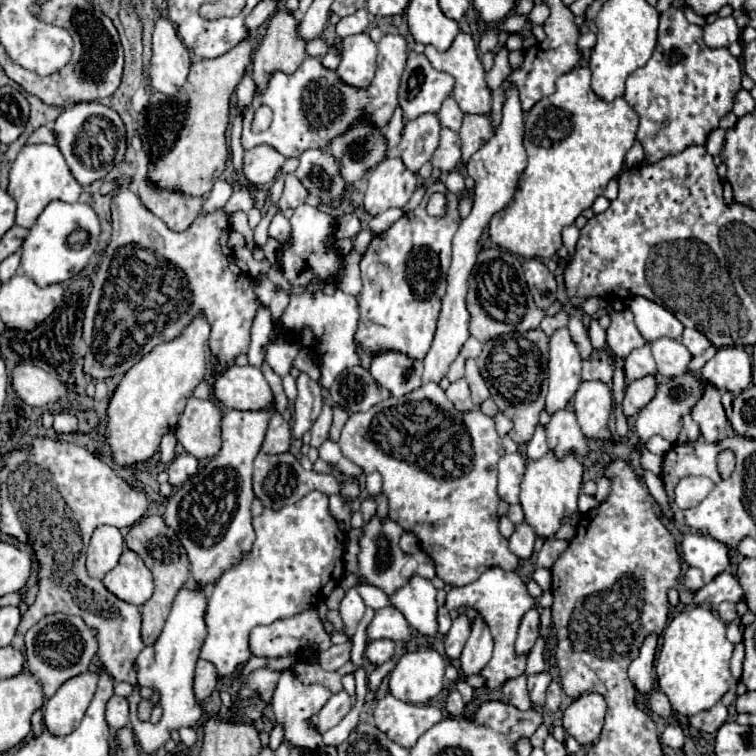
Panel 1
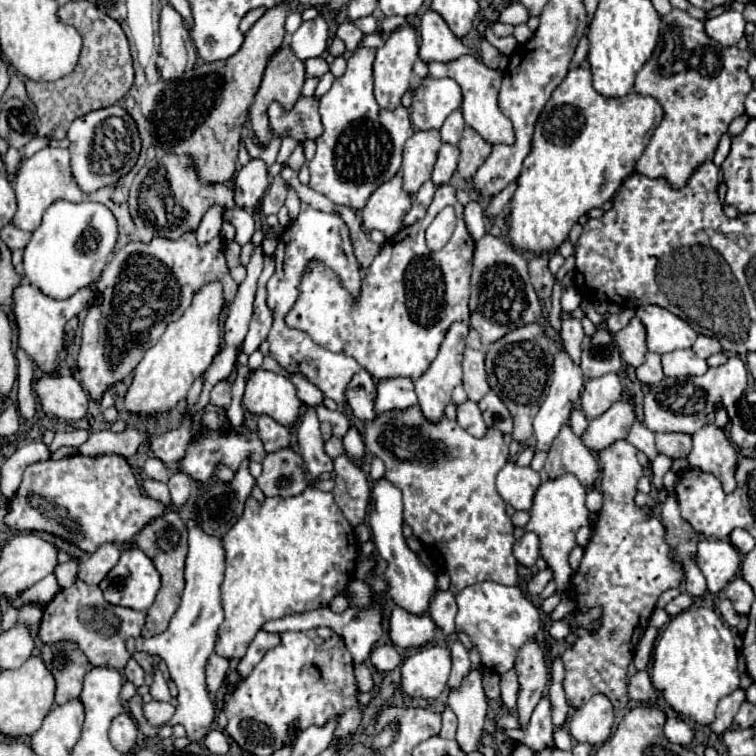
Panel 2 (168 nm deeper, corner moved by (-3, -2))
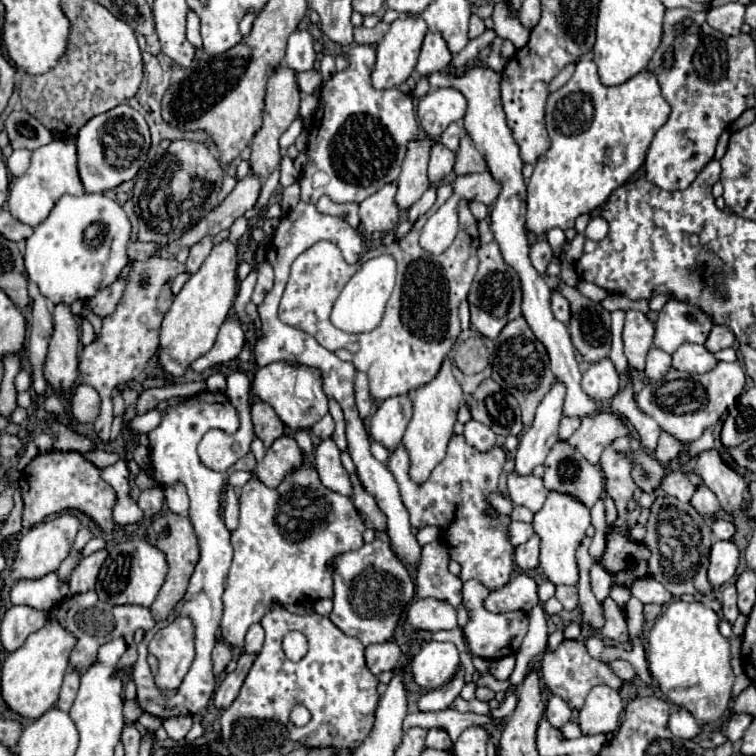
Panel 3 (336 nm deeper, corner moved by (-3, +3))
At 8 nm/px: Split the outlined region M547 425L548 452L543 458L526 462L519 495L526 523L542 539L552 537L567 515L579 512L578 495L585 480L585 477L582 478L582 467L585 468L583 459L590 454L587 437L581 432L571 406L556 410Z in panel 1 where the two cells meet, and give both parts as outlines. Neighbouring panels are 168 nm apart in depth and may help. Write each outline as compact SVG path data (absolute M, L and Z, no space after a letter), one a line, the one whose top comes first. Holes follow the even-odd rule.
M571 406L556 410L547 425L545 429L549 450L553 450L558 458L571 453L583 459L589 456L587 437L581 432Z
M549 450L543 458L528 460L521 482L519 504L526 523L532 526L534 533L542 539L552 537L563 524L567 515L578 513L578 495L581 492L585 477L582 478L583 458L576 454L566 454L558 458Z

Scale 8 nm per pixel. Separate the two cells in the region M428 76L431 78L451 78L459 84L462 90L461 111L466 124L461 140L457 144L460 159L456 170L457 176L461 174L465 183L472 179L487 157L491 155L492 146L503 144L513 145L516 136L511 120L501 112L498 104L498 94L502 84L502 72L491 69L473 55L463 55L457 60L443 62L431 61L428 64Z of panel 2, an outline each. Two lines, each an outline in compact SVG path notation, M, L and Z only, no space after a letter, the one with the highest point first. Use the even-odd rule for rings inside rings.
M463 55L457 60L443 62L431 61L428 64L428 76L431 78L451 78L462 90L461 111L466 127L473 128L483 140L492 146L503 144L513 145L516 136L511 120L501 112L498 94L502 84L502 72L491 69L473 55Z
M465 127L457 147L459 147L460 159L456 174L457 176L461 174L461 178L464 178L463 182L467 183L491 155L492 144L483 140L473 128Z

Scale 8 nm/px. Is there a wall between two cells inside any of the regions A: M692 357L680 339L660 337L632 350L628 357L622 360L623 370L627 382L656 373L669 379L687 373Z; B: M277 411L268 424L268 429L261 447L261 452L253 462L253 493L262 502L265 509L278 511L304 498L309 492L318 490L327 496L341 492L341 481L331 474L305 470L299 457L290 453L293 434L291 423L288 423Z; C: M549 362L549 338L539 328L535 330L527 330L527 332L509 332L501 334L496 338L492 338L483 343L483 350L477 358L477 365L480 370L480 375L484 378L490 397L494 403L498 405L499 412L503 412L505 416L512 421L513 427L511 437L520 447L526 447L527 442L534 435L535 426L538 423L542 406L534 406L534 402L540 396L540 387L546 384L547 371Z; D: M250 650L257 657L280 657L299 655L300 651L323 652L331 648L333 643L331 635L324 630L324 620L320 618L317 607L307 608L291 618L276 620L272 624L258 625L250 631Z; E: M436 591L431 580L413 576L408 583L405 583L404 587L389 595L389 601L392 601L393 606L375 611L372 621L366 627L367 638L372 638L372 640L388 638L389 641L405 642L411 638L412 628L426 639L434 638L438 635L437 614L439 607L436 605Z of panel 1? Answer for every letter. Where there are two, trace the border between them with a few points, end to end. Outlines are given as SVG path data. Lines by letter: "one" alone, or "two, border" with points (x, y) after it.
A: two, border (651, 343), (650, 352), (657, 372)
B: two, border (261, 451), (270, 454), (289, 451)
C: one
D: one
E: two, border (393, 606), (402, 614), (411, 628)

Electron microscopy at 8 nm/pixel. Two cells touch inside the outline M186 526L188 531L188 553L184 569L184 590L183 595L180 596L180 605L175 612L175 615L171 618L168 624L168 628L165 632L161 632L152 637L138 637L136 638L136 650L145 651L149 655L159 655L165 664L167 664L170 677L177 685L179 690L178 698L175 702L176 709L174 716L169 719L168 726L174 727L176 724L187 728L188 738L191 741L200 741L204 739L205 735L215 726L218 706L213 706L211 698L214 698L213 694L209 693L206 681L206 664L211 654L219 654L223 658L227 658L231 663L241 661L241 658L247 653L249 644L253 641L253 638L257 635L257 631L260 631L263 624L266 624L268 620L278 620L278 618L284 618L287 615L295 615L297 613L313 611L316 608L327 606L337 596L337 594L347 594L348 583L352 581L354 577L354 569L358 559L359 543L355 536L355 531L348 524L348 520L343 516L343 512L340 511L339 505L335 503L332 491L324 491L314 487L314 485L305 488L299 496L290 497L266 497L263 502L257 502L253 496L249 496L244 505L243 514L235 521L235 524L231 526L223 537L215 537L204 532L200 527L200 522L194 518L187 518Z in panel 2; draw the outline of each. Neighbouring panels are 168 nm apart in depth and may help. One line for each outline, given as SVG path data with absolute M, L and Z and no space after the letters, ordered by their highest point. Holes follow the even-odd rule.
M314 485L305 488L299 496L290 497L266 497L263 502L257 502L253 496L249 496L244 505L243 514L235 521L235 524L231 526L225 535L222 537L223 546L226 551L226 570L224 572L224 579L221 584L221 603L224 610L224 620L219 626L217 641L215 644L214 653L227 658L231 663L241 661L241 658L247 653L249 644L253 641L253 638L257 635L257 631L260 631L263 624L266 624L268 620L278 620L278 618L284 618L287 615L295 615L297 613L313 611L316 608L327 606L337 596L337 594L347 594L348 583L352 581L354 577L354 569L358 559L359 543L355 536L355 531L348 524L348 520L343 516L343 512L340 511L339 505L335 503L332 491L324 491L314 487Z
M187 518L188 553L184 569L184 590L180 596L180 605L171 618L168 628L152 637L136 638L136 650L149 655L159 655L167 664L170 677L179 690L175 702L174 716L168 726L176 724L187 728L191 741L200 741L215 726L218 706L213 706L206 681L206 664L214 654L219 626L224 620L221 603L221 584L226 570L226 551L222 537L215 537L204 532L200 522Z

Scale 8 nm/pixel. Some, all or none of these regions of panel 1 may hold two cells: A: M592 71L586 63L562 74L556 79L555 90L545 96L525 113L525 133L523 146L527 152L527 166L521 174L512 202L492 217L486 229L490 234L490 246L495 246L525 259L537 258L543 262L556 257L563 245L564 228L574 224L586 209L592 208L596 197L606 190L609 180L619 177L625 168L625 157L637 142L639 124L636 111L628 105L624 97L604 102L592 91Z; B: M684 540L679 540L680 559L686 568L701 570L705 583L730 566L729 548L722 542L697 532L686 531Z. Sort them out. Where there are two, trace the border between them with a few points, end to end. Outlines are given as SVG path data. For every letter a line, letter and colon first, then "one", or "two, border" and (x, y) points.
A: one
B: one

